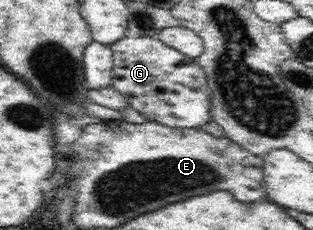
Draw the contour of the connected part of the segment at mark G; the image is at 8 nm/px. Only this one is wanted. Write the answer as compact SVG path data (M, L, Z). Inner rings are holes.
M126 37L111 45L112 85L126 98L127 105L146 119L178 128L200 128L211 119L210 88L204 70L162 40L153 37Z

